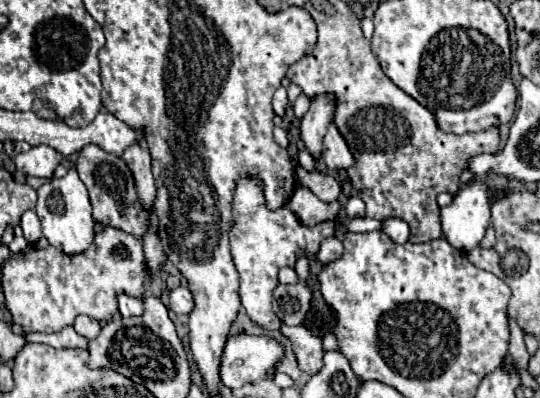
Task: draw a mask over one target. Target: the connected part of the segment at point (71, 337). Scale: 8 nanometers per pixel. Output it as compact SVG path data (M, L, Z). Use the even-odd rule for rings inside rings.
M72 326L60 330L60 332L54 332L54 334L28 334L26 336L28 342L40 342L40 344L48 344L52 348L86 348L88 346L88 338L80 336L74 332Z

